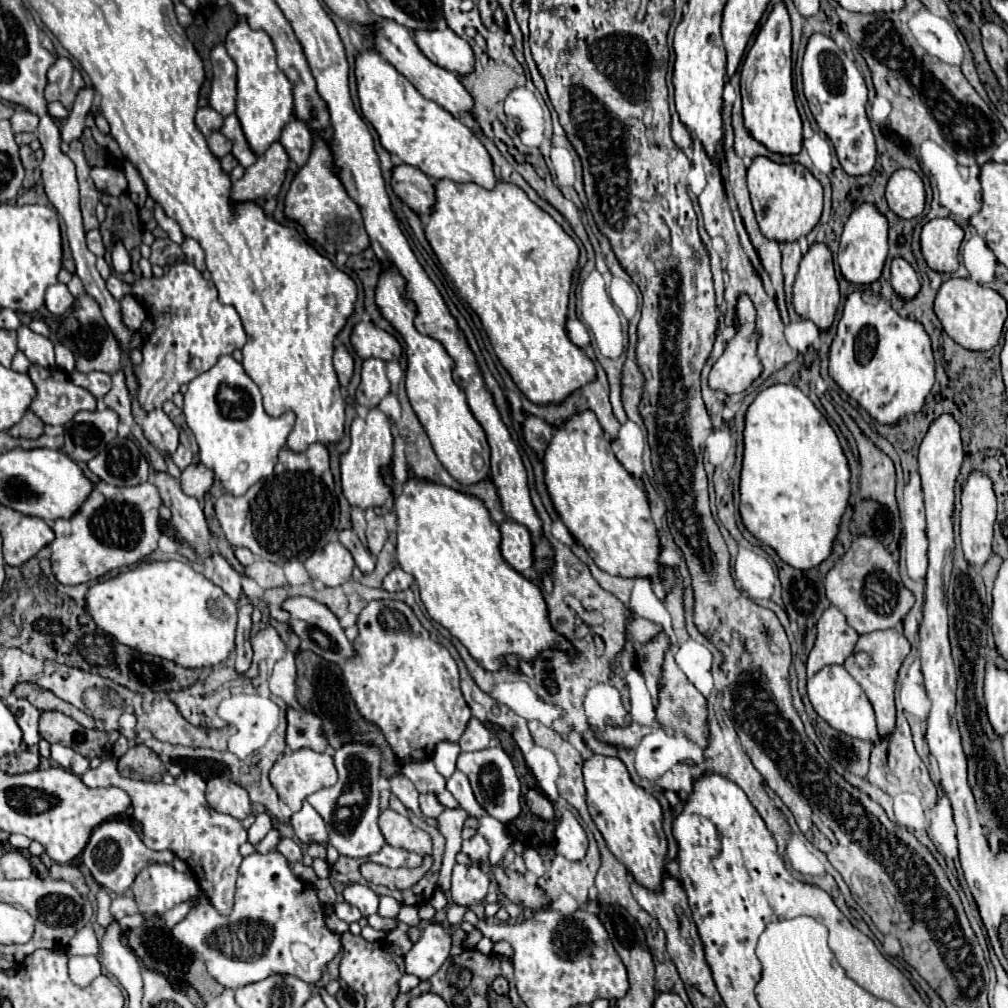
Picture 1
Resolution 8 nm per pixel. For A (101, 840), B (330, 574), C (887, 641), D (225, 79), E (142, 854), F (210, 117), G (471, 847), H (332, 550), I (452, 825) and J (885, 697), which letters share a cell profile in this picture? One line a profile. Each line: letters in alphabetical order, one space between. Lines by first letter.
A E
B H
C J
D
F
G
I

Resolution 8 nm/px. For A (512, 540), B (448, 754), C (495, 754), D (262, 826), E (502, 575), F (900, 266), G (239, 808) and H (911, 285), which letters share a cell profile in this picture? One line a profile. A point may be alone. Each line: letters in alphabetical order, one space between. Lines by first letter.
A
B
C
D
E
F H
G

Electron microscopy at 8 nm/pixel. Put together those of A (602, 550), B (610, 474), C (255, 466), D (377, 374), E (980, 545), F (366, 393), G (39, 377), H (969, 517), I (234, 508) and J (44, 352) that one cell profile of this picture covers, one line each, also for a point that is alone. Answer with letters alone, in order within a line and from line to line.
A B
C
D F
E H
G
I
J

